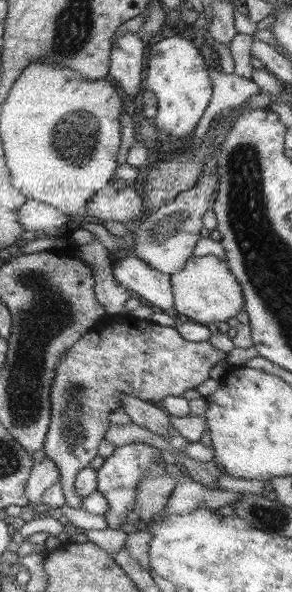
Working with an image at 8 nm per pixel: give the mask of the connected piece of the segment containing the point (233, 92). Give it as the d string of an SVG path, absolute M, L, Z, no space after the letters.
M209 65L209 75L212 79L213 87L217 90L212 93L212 98L208 103L208 108L204 109L199 123L196 124L195 131L192 132L190 147L197 145L205 135L208 125L214 116L220 114L224 108L236 108L245 104L246 100L260 92L256 83L251 79L233 76L229 78L218 68Z

